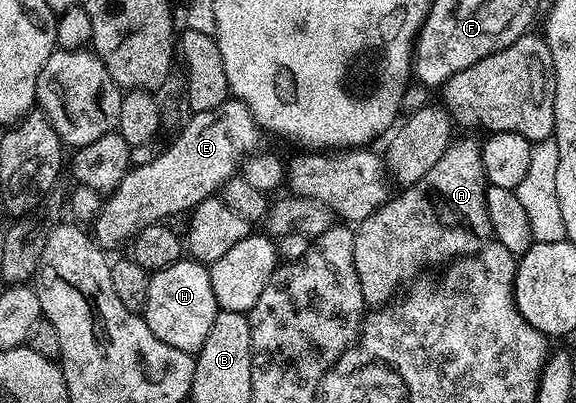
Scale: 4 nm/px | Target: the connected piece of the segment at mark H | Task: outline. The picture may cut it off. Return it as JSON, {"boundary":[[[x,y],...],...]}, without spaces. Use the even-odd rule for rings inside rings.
{"boundary":[[[182,257],[174,265],[150,274],[150,289],[146,289],[143,317],[150,333],[158,337],[158,341],[166,341],[166,345],[174,345],[174,349],[182,349],[195,356],[202,349],[206,337],[210,333],[210,325],[214,325],[214,317],[218,310],[211,288],[211,273],[205,264],[191,257]]]}

